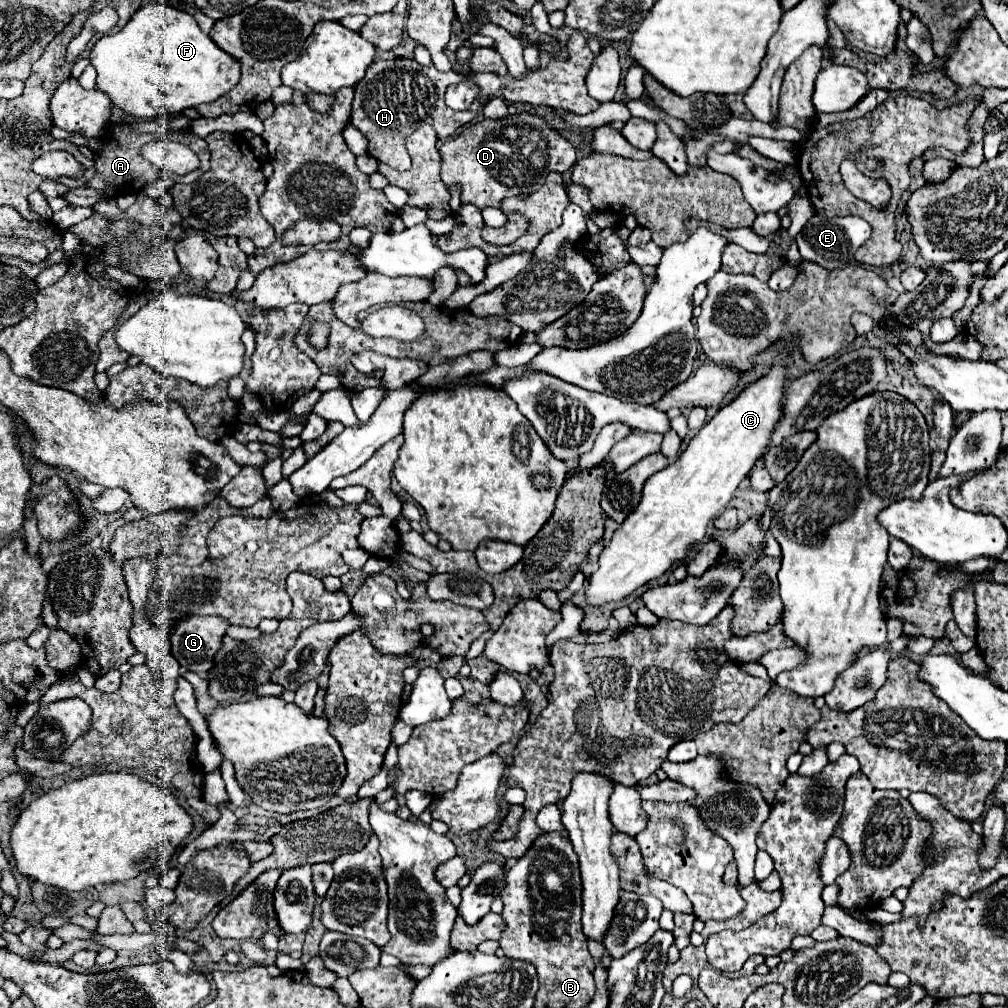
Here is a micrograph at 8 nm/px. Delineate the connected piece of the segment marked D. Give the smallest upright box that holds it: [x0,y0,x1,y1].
[440,112,576,208]

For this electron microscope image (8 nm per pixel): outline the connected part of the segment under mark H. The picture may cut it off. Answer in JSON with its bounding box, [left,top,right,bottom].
[352,58,502,170]

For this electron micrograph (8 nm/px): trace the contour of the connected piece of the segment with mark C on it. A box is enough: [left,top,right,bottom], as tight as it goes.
[584,354,786,608]

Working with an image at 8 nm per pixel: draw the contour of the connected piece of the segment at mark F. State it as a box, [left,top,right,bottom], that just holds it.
[88,2,240,120]

